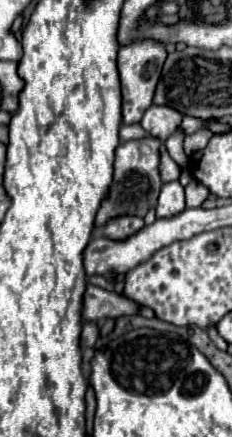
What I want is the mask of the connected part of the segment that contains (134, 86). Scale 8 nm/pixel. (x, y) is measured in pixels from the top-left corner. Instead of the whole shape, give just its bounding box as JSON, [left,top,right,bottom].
[118,41,166,125]

